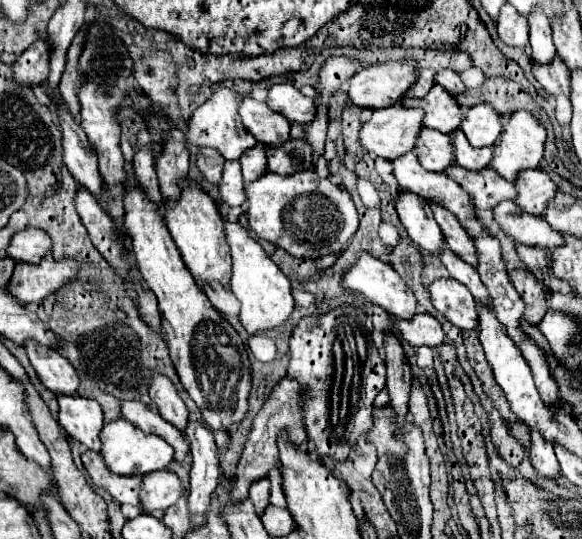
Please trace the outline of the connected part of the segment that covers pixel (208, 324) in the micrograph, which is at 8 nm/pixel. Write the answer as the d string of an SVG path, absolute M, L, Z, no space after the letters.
M151 144L135 154L133 170L135 170L135 176L139 180L141 188L145 188L145 196L149 196L149 200L153 200L153 204L141 196L141 188L137 186L137 180L131 174L129 180L127 180L127 196L125 196L125 210L127 210L125 212L125 230L127 230L129 238L131 238L131 248L133 248L137 266L141 270L141 276L143 276L145 284L149 286L149 290L157 296L161 326L163 326L163 338L167 342L171 362L173 362L173 366L175 366L175 370L179 374L179 380L181 380L183 388L187 390L191 400L199 406L201 416L209 424L209 428L229 432L231 428L235 428L245 418L247 406L249 406L247 398L249 398L249 392L251 392L251 368L249 368L247 348L241 342L235 328L213 308L209 298L203 294L203 290L193 280L191 272L183 264L183 258L181 258L175 242L169 236L169 230L167 230L163 218L157 212L157 208L163 206L163 202L161 202L161 192L159 192L159 182L157 182Z

